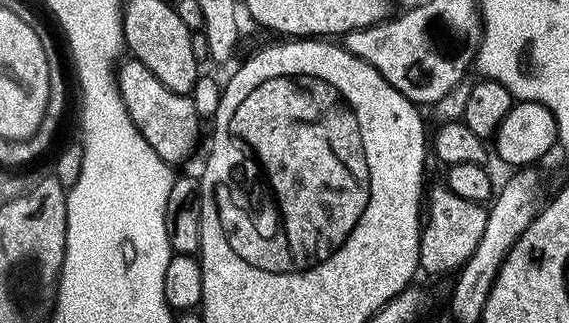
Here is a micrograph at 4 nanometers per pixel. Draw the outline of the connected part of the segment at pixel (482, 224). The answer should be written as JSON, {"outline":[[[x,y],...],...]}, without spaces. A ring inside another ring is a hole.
{"outline":[[[433,188],[427,192],[427,215],[421,230],[421,262],[420,267],[429,272],[449,272],[460,269],[475,254],[475,246],[479,246],[479,238],[483,238],[483,230],[487,226],[487,212],[480,208],[477,200],[468,200],[460,191],[449,188]]]}

